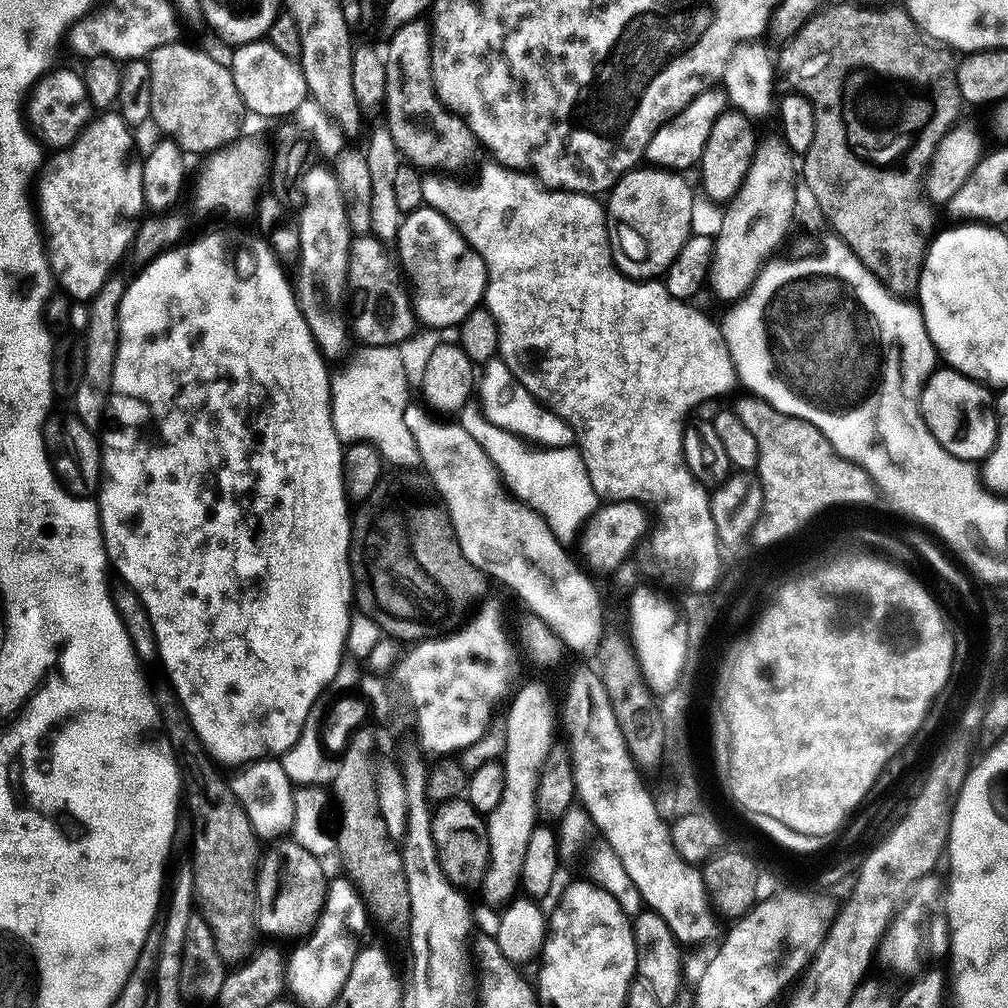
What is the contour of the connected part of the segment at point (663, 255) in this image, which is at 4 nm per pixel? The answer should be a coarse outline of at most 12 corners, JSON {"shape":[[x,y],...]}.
{"shape":[[637,166],[610,189],[616,267],[663,277],[693,235],[692,188]]}

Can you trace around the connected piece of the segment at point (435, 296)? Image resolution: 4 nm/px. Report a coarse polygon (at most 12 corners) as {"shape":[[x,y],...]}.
{"shape":[[438,210],[407,213],[395,247],[417,321],[481,307],[484,260]]}

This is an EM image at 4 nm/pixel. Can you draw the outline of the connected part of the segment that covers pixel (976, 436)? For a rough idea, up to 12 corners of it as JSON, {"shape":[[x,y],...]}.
{"shape":[[947,366],[933,371],[920,406],[936,406],[948,428],[964,426],[956,448],[983,462],[998,417],[987,384]]}

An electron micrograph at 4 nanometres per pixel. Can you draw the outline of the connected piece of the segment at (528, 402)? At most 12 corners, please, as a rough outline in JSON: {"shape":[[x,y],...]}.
{"shape":[[499,358],[478,401],[491,424],[525,442],[567,448],[576,431],[531,396]]}

